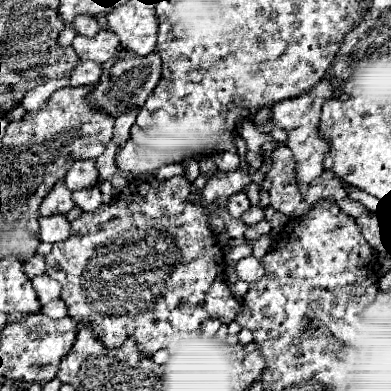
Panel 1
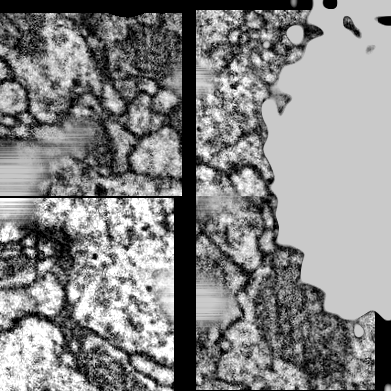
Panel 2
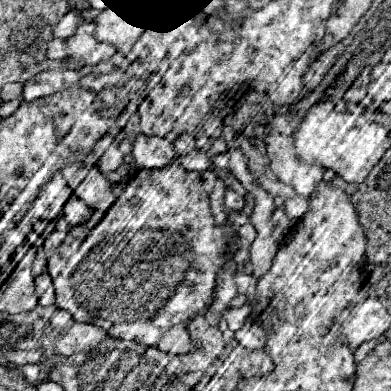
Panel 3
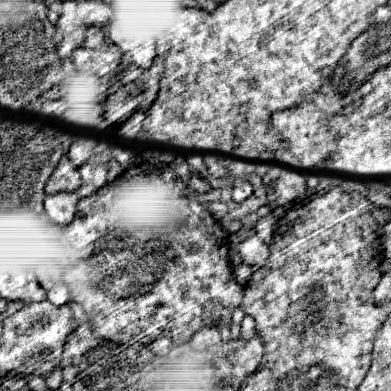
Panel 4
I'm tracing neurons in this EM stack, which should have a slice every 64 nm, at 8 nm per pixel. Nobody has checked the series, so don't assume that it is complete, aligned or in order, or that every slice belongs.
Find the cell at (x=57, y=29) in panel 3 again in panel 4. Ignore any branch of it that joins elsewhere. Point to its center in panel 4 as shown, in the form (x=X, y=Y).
(x=94, y=38)

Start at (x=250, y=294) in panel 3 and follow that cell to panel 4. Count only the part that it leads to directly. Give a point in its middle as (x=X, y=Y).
(x=254, y=251)

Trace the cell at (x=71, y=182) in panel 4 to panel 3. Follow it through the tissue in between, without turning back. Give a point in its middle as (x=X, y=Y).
(x=51, y=198)

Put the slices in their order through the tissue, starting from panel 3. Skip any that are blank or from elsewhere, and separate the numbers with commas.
3, 2, 1, 4

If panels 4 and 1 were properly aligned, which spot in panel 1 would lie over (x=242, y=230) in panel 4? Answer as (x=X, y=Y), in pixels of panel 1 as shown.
(x=239, y=247)

